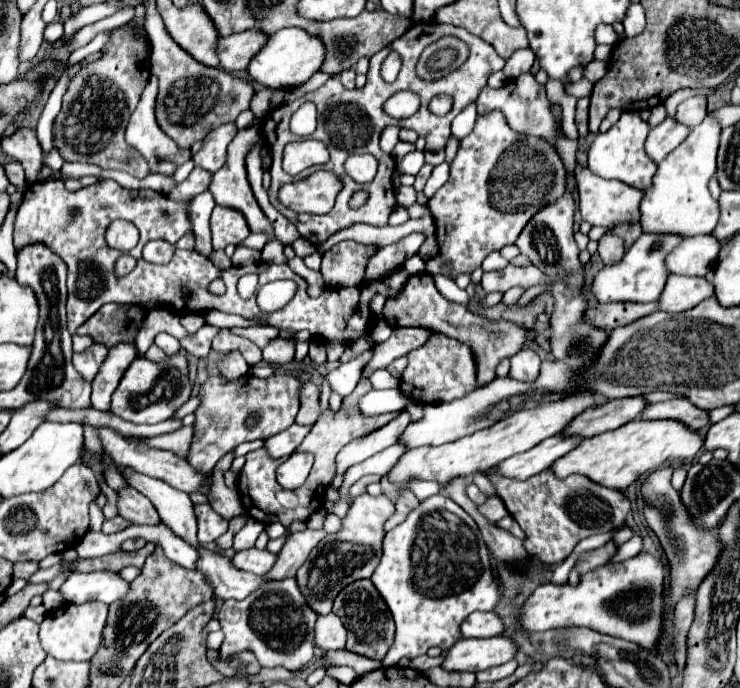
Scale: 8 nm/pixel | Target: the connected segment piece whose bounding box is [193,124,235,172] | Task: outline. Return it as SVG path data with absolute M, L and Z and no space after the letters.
M225 124L215 128L215 132L209 132L209 136L205 138L205 146L193 156L195 166L201 166L209 172L219 170L225 164L227 144L233 140L233 136L235 136L233 124Z

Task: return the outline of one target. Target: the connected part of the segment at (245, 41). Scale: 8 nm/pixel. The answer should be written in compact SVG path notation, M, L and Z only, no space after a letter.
M251 28L239 34L231 34L219 40L221 68L227 72L239 72L247 68L247 62L265 46L269 34L259 28Z

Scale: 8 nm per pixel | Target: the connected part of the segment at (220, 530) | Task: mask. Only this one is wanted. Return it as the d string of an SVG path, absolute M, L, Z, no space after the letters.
M209 503L198 505L196 508L198 517L197 538L201 544L213 544L219 536L227 532L227 520L217 514Z

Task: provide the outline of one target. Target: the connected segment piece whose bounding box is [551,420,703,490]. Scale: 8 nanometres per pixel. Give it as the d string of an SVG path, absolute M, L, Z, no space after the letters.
M633 420L617 430L603 432L603 434L583 440L575 450L571 450L563 458L555 460L551 470L559 478L565 478L569 474L583 474L601 486L625 490L645 472L655 472L661 466L675 462L675 460L693 458L702 446L703 436L699 432L691 430L689 426L683 426L683 422Z

